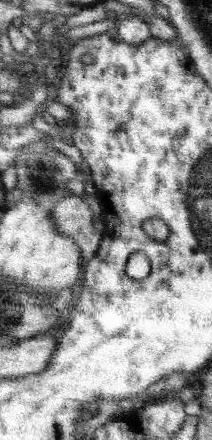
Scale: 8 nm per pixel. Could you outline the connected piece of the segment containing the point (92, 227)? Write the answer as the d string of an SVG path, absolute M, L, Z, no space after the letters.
M79 196L61 200L57 206L53 206L51 218L63 238L71 238L81 246L85 264L99 254L105 234L97 230L97 224L93 222L93 210L89 210Z

